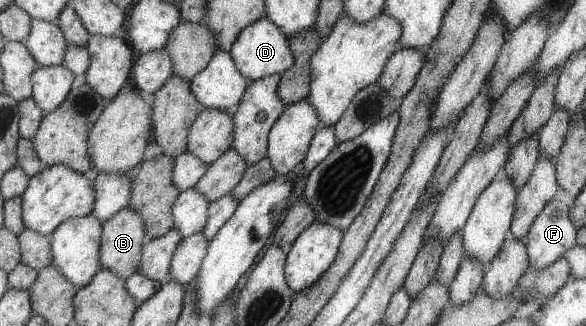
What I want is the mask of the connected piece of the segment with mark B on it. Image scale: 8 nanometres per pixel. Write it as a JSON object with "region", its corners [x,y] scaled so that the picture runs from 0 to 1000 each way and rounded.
{"region":[[[220,632],[177,678],[174,724],[174,822],[195,828],[217,859],[239,828],[246,748],[258,730],[246,663]]]}

